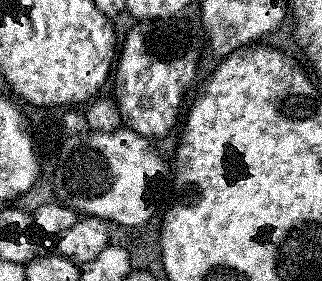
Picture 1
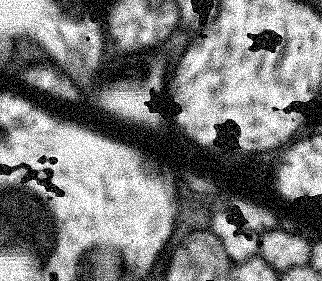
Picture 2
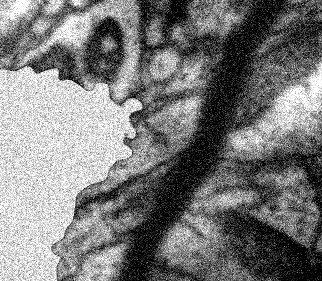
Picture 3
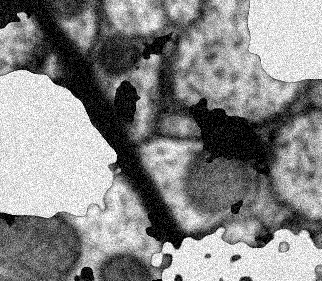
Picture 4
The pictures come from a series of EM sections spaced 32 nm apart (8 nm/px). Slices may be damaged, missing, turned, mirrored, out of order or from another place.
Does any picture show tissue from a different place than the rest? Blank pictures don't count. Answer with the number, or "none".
3

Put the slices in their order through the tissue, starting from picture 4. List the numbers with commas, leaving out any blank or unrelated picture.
4, 1, 2

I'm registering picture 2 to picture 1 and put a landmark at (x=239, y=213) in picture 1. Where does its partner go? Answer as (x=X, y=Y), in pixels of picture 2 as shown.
(x=96, y=186)

